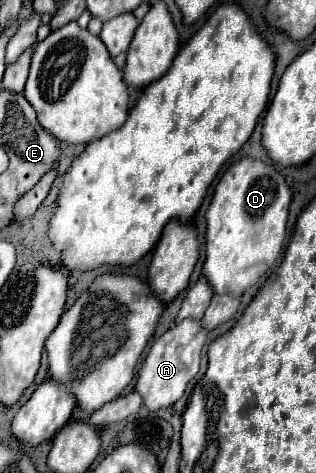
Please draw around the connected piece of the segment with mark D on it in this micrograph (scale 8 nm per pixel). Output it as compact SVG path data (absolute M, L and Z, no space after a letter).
M243 157L227 167L213 191L205 215L203 275L213 293L233 293L235 297L241 297L265 271L275 267L285 239L291 197L293 193L283 175L263 161Z

